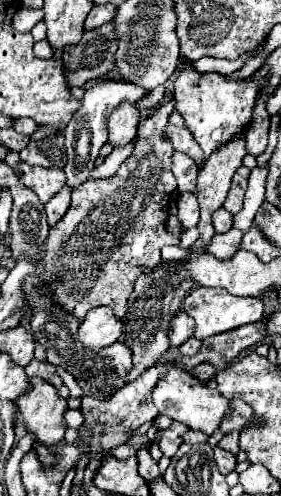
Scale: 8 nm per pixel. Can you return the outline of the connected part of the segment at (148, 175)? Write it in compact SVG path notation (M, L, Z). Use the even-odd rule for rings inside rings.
M174 101L162 103L150 117L140 121L136 145L128 161L120 165L116 175L106 179L88 179L80 189L72 191L72 203L66 217L60 219L56 227L50 229L46 251L44 251L44 271L52 281L52 297L64 305L70 313L84 319L84 315L100 305L108 305L116 311L116 317L124 317L128 309L128 297L134 289L134 281L140 275L136 265L158 265L162 261L160 251L164 245L180 245L180 237L172 237L166 231L168 205L172 191L176 189L176 179L172 177L172 143L164 141L164 125L174 109Z

